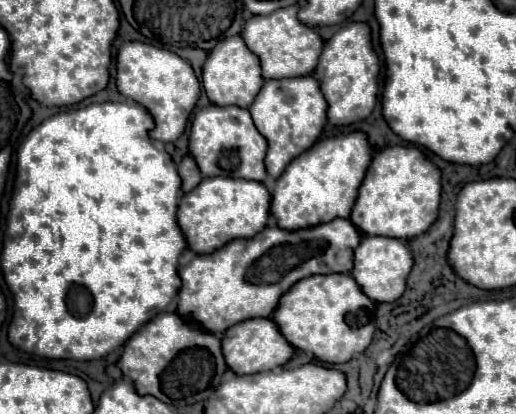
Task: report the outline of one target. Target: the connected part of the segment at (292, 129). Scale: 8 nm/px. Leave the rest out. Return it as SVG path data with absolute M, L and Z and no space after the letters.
M313 74L297 78L265 80L255 102L249 106L249 112L253 116L257 130L269 142L265 166L273 178L279 178L285 166L295 156L311 148L327 124L327 100L323 98L321 82Z

